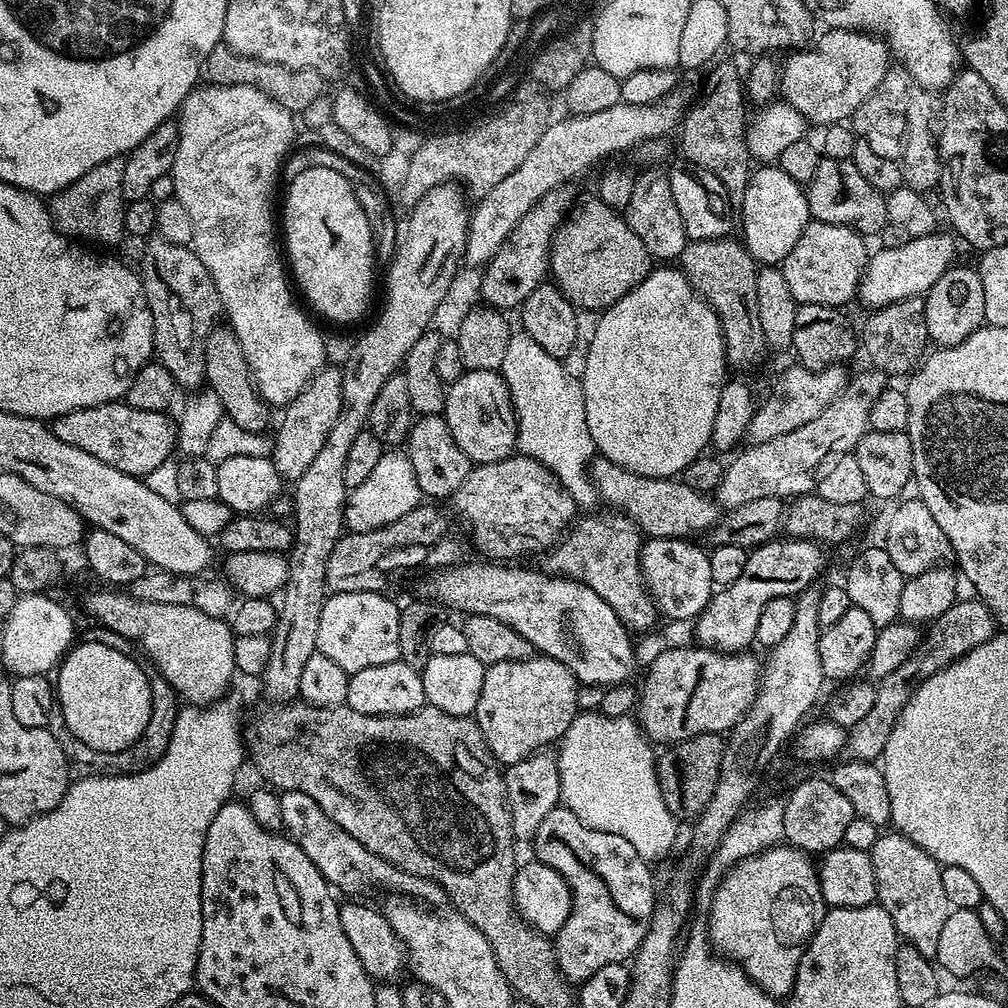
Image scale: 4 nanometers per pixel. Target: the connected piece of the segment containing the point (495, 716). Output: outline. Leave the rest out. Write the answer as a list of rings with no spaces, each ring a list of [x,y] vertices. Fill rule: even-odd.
[[[543,654],[533,655],[530,660],[487,665],[474,722],[482,730],[497,761],[504,766],[517,764],[555,745],[578,715],[576,688],[578,681],[573,672],[562,662]]]

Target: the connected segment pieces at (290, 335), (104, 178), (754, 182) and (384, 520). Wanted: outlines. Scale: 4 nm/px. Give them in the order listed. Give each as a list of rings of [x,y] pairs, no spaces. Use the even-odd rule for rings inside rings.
[[[221,84],[207,87],[197,86],[193,88],[192,93],[187,96],[182,105],[184,124],[181,123],[179,125],[180,144],[176,148],[176,160],[172,164],[170,173],[174,178],[175,199],[180,200],[182,206],[186,206],[191,220],[194,221],[194,238],[192,239],[191,247],[194,249],[196,256],[206,266],[206,270],[210,270],[212,284],[215,286],[223,304],[223,315],[228,315],[229,321],[227,320],[227,323],[230,325],[232,333],[236,335],[238,352],[244,355],[244,358],[242,358],[243,363],[248,367],[248,373],[252,376],[252,382],[260,399],[269,406],[275,406],[275,404],[286,406],[312,381],[313,376],[326,364],[326,360],[324,360],[324,340],[320,337],[319,330],[308,321],[307,314],[292,301],[292,292],[288,289],[290,276],[286,271],[285,261],[282,259],[281,245],[278,243],[278,220],[277,217],[276,220],[272,217],[272,203],[275,200],[277,203],[278,200],[278,192],[276,196],[276,179],[278,181],[281,179],[282,165],[293,147],[292,120],[294,120],[294,116],[293,113],[287,112],[282,106],[278,106],[278,102],[274,102],[266,94],[259,92],[257,88],[251,88],[250,86],[222,86]]]
[[[123,155],[101,160],[97,168],[86,170],[86,174],[82,174],[77,180],[70,182],[70,186],[66,186],[51,197],[52,222],[58,231],[69,238],[79,238],[81,241],[93,240],[96,244],[123,245],[126,237],[124,230],[126,201],[122,194],[124,161]],[[82,184],[84,184],[84,192],[80,189]]]
[[[760,166],[748,177],[746,194],[738,220],[744,223],[742,243],[760,266],[780,266],[794,250],[794,242],[802,238],[802,230],[810,219],[805,189],[779,166]]]
[[[390,450],[378,460],[373,473],[362,485],[351,489],[344,506],[344,520],[348,532],[369,533],[380,529],[390,522],[397,521],[402,515],[420,506],[424,495],[418,486],[414,468],[405,453]]]

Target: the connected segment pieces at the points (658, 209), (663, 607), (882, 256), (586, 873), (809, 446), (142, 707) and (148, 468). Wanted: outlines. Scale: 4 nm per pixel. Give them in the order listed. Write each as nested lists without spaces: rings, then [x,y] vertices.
[[[648,166],[644,173],[632,182],[630,202],[622,210],[624,221],[638,234],[642,246],[652,255],[653,261],[672,262],[680,257],[682,250],[688,245],[689,238],[686,226],[682,226],[682,214],[678,214],[678,206],[674,202],[674,193],[670,190],[670,178],[667,171],[660,166]]]
[[[648,538],[640,549],[640,574],[647,595],[659,615],[661,612],[672,620],[695,621],[714,595],[708,552],[690,543],[686,538]]]
[[[940,235],[913,236],[908,239],[906,246],[881,247],[880,252],[874,253],[873,256],[871,253],[860,277],[858,300],[860,298],[862,303],[869,304],[869,309],[875,310],[911,296],[927,294],[934,286],[934,282],[938,282],[944,271],[954,264],[952,255],[956,252],[957,241],[951,235],[948,235],[949,237]]]
[[[563,806],[550,810],[550,814],[542,818],[542,826],[538,826],[530,844],[536,847],[535,859],[556,871],[572,892],[572,909],[554,937],[556,965],[564,980],[569,985],[579,986],[590,978],[590,974],[598,974],[602,966],[631,961],[646,938],[652,924],[652,913],[658,907],[658,892],[656,896],[656,884],[648,869],[651,868],[649,861],[644,860],[642,854],[638,854],[638,850],[626,842],[626,838],[586,826],[569,808]]]
[[[867,371],[858,373],[853,380],[851,377],[844,391],[832,401],[830,407],[818,414],[818,418],[814,418],[814,422],[806,422],[806,426],[798,426],[798,430],[790,430],[790,434],[778,434],[778,438],[753,443],[748,446],[752,448],[745,452],[737,451],[731,457],[733,460],[727,461],[721,484],[714,491],[715,503],[727,510],[758,498],[809,495],[816,487],[818,473],[825,461],[833,454],[851,453],[870,430],[870,406],[886,386],[886,377],[883,372]]]
[[[80,642],[63,657],[59,670],[60,677],[54,680],[59,715],[64,715],[64,724],[68,727],[65,729],[86,746],[99,752],[121,752],[140,737],[142,730],[146,730],[146,722],[152,713],[152,686],[133,657],[110,646]]]
[[[113,402],[70,410],[51,421],[50,427],[66,446],[78,446],[78,450],[86,450],[86,454],[98,458],[98,462],[122,470],[122,474],[147,478],[170,459],[172,450],[177,447],[177,425],[174,420],[172,424],[170,417],[163,412],[134,410],[127,402]]]

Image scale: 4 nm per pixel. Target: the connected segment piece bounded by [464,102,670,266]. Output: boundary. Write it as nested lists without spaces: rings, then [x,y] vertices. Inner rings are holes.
[[[622,102],[595,114],[569,115],[566,116],[566,119],[558,121],[557,124],[556,121],[549,123],[542,138],[538,138],[538,146],[534,146],[534,150],[530,150],[530,154],[526,154],[522,166],[518,166],[518,170],[514,170],[514,174],[506,174],[506,178],[502,178],[502,182],[498,182],[481,195],[484,197],[481,198],[480,205],[477,208],[475,205],[470,216],[468,245],[464,248],[464,260],[467,263],[480,264],[479,266],[487,265],[510,234],[510,230],[514,230],[514,226],[518,226],[518,222],[522,222],[522,214],[526,214],[526,210],[530,210],[545,194],[565,185],[568,178],[578,175],[594,162],[632,146],[634,148],[646,139],[653,139],[655,136],[661,135],[660,132],[666,131],[670,126],[670,118],[665,112],[667,112],[665,109],[658,106],[645,106],[639,110],[639,106]]]

